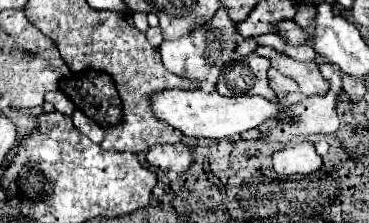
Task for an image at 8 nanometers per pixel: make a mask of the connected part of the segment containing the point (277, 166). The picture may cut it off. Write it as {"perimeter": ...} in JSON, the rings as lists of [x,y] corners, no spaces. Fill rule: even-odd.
{"perimeter":[[[296,142],[296,144],[284,144],[278,152],[272,154],[274,170],[280,176],[294,176],[302,174],[308,176],[322,166],[322,158],[316,154],[316,148],[312,142]]]}

